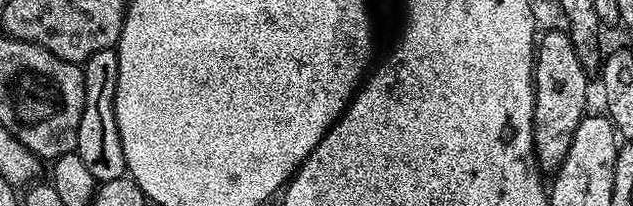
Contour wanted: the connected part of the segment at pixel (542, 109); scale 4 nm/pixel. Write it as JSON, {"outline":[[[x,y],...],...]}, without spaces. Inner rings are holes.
{"outline":[[[566,29],[551,30],[540,37],[535,51],[535,112],[533,120],[533,140],[535,159],[544,172],[554,172],[565,160],[569,144],[573,144],[573,132],[577,124],[588,113],[587,78],[589,71],[577,60],[573,40]]]}

